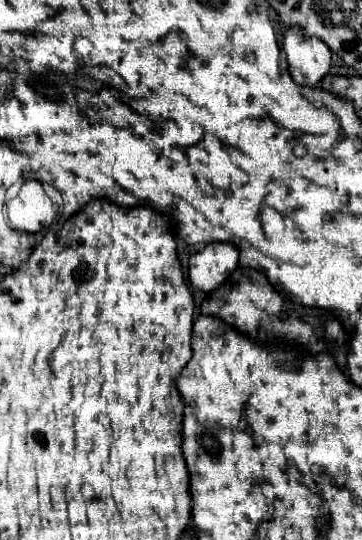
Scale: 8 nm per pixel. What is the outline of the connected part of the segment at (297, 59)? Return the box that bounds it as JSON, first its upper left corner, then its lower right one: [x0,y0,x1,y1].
[284,26,330,86]

